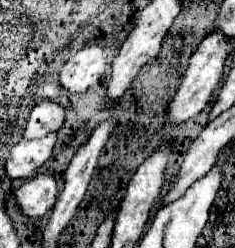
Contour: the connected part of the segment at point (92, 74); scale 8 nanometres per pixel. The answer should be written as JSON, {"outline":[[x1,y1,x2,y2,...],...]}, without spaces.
{"outline":[[85,46,65,62,59,74,59,84,69,94,81,94,105,76,107,66,109,56,103,46]]}

